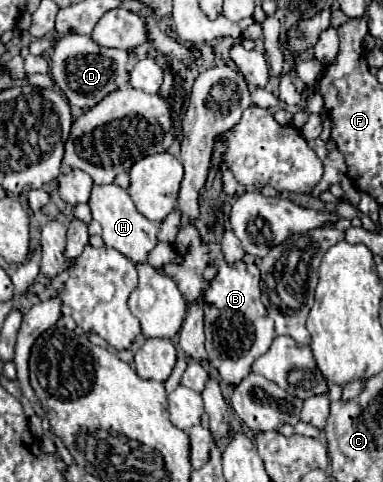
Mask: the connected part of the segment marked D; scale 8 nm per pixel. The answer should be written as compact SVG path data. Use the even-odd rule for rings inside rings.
M65 35L59 37L53 47L51 77L55 85L65 93L71 105L79 109L89 109L97 105L109 91L115 91L129 81L129 73L125 65L127 65L127 51L105 49L93 43L89 35Z

